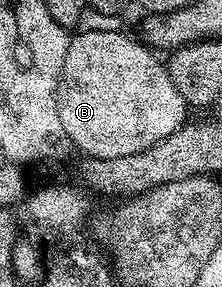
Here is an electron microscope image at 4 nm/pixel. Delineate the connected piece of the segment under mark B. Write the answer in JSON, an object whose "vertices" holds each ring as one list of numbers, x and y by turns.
{"vertices":[[122,30,118,31,77,31,69,40,67,54,64,57,63,69,57,82,56,109,60,121,60,132,67,135,70,141,81,151,84,156,92,159,111,160,116,157,127,157,134,153,145,152,151,145,158,144,164,137,184,126,189,113,188,104,183,101,182,94,176,89,171,81,171,77,166,69,166,64,159,58,144,42,138,38,131,38,124,34]]}

